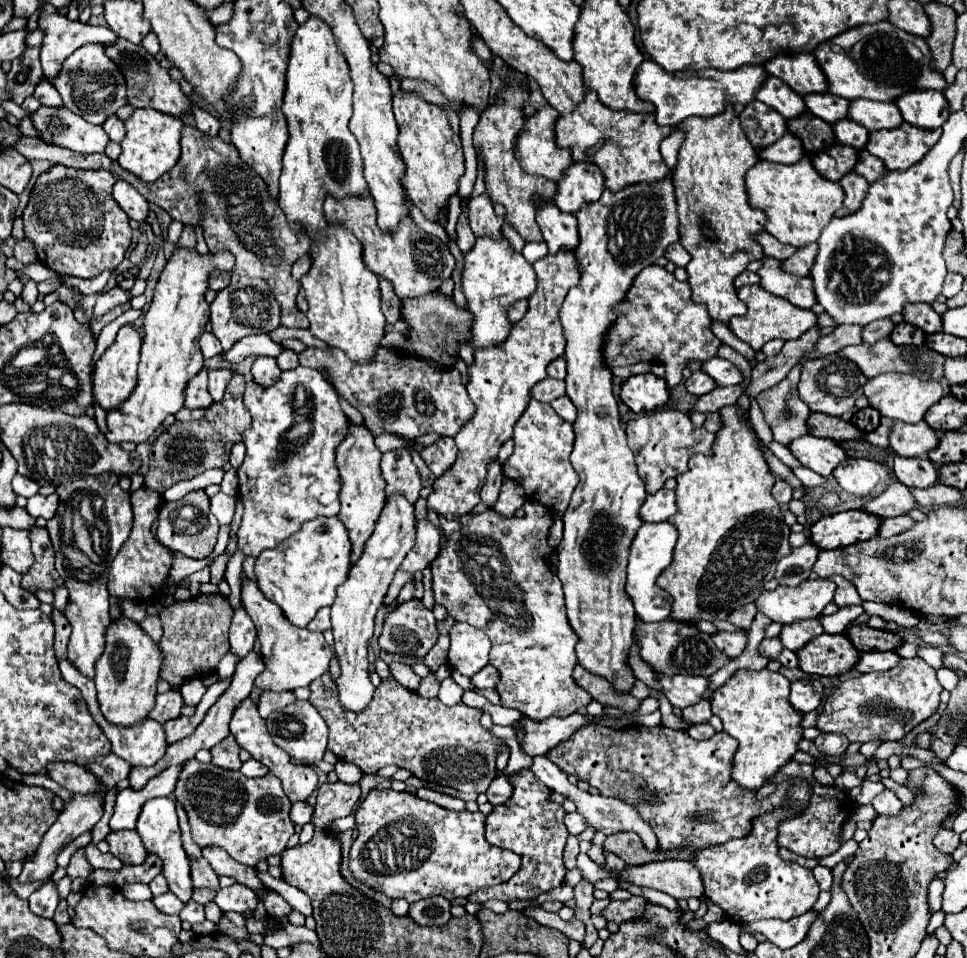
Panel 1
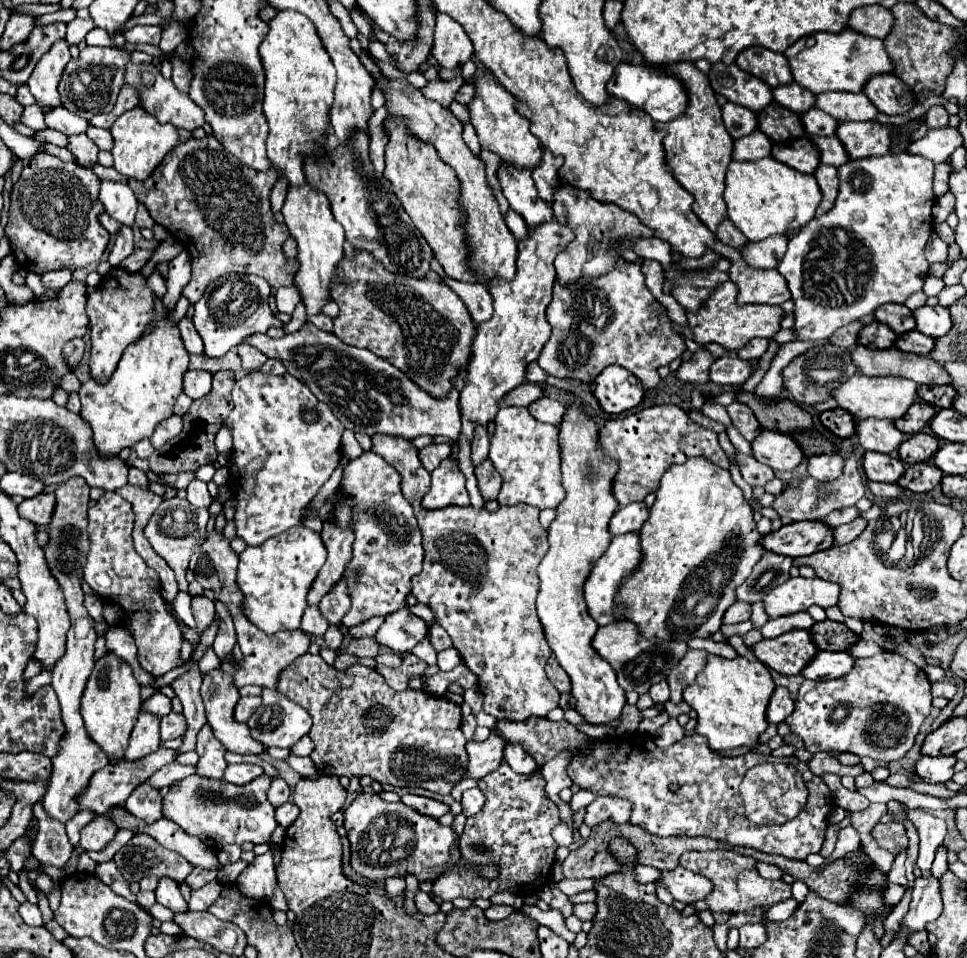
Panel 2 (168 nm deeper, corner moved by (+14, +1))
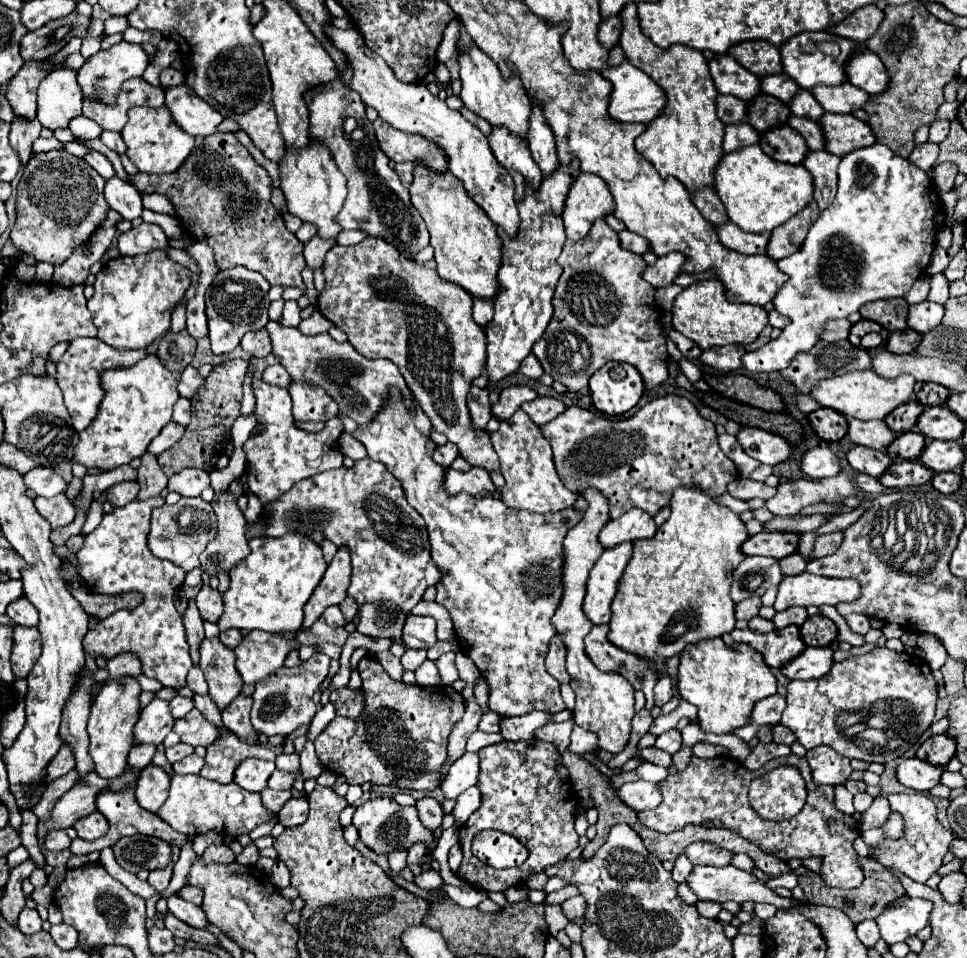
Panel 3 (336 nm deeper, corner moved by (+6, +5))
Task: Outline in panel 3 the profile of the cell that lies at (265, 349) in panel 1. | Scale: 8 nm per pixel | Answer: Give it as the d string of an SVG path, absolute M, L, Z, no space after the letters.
M268 322L266 328L272 338L274 354L278 356L280 364L288 370L288 374L294 380L304 380L304 382L322 386L338 402L340 412L348 414L352 420L356 420L356 424L368 424L370 420L374 420L376 412L382 408L386 400L390 386L396 386L404 394L404 400L412 410L412 402L410 402L412 394L398 366L392 364L390 360L364 358L354 350L352 344L348 342L340 344L328 332L322 332L316 336L304 336L298 332L298 328L286 328L276 322Z

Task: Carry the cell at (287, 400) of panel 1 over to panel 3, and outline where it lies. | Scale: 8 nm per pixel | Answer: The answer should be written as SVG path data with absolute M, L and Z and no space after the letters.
M254 380L252 390L256 394L256 416L264 430L252 436L246 444L248 458L248 488L260 498L262 504L276 500L282 492L290 490L294 482L302 478L310 478L316 472L324 472L330 468L340 468L344 456L338 452L334 444L338 436L344 432L342 422L338 418L330 420L320 432L304 432L298 430L292 422L292 400L286 388L276 388L266 384L264 380Z

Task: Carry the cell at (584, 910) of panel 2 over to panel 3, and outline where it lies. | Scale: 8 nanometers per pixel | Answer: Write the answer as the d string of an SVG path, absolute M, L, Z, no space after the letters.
M572 896L572 898L564 900L564 902L560 904L560 908L562 908L562 912L564 912L564 916L566 916L568 920L574 920L574 918L578 918L578 916L584 914L586 902L584 902L582 896Z

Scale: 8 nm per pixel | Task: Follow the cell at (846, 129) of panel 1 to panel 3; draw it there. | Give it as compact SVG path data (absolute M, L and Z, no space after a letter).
M800 88L800 90L794 94L794 100L790 100L790 112L796 114L796 116L804 116L804 118L808 118L808 120L818 122L824 110L822 110L822 106L814 100L814 96L812 96L810 90L802 90L802 88Z

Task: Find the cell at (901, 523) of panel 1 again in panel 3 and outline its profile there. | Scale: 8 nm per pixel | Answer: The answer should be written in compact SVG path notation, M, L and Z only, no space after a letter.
M842 532L818 536L816 542L814 542L814 550L812 550L808 560L818 560L818 558L824 558L826 554L832 554L840 546L840 542L842 542Z

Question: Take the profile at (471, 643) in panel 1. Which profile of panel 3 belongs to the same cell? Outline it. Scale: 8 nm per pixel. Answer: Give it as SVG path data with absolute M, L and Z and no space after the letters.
M446 652L436 660L438 674L442 676L442 684L452 684L458 680L458 670L454 664L454 652Z

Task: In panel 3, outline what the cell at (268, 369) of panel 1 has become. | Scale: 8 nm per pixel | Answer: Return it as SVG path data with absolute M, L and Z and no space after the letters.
M266 328L258 330L258 332L248 332L242 342L240 342L242 350L248 352L254 358L266 358L272 352L272 342L270 342L270 334L266 332Z

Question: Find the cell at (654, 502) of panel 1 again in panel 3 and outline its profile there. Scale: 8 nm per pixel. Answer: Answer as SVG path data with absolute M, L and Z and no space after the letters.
M634 508L634 510L626 512L624 516L606 522L598 540L600 540L602 548L608 550L608 548L614 548L622 542L652 538L654 534L656 534L654 520L646 512L642 512L640 508Z

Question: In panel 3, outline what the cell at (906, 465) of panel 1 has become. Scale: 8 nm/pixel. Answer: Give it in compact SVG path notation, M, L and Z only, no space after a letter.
M852 446L846 452L846 460L856 472L864 472L874 478L882 476L886 472L886 468L892 464L892 460L884 452L878 452L872 448L862 448L862 446Z

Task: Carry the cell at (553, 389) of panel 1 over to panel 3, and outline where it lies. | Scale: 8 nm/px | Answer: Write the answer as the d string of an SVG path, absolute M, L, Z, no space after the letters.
M510 386L500 392L496 404L492 404L492 416L498 420L508 420L524 402L534 400L538 394L528 386Z

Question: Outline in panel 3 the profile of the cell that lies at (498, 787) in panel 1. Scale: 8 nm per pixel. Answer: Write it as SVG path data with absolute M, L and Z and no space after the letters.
M476 786L468 788L466 792L462 792L456 798L456 806L452 810L454 820L456 820L456 826L462 826L468 820L468 816L478 810L478 806L480 806L480 790Z

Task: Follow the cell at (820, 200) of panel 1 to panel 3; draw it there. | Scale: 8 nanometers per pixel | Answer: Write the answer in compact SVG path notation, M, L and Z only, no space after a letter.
M748 146L724 154L714 170L714 190L720 196L728 218L744 232L770 232L790 220L812 200L812 176L800 164L782 164L770 160L762 148Z

